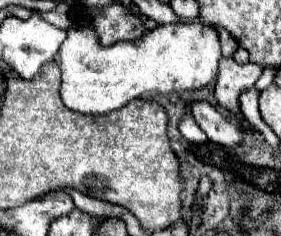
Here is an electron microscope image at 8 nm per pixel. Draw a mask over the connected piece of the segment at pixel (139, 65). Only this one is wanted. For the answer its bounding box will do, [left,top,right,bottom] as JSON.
[59,21,221,115]

